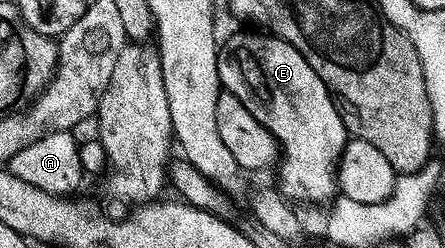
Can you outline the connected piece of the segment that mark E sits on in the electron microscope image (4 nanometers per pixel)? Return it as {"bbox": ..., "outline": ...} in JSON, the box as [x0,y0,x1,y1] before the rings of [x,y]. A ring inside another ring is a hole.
{"bbox":[218,32,348,204],"outline":[[[262,32],[254,33],[258,34],[238,34],[224,42],[221,47],[218,56],[218,81],[221,89],[236,96],[236,100],[240,100],[240,104],[244,104],[244,108],[248,108],[248,112],[252,112],[258,123],[268,128],[268,132],[272,132],[278,142],[284,157],[276,166],[276,186],[282,197],[294,204],[326,201],[329,203],[338,190],[338,162],[342,159],[348,141],[344,120],[334,107],[334,99],[326,91],[324,82],[316,72],[312,72],[312,64],[308,64],[308,60],[300,56],[296,47],[288,44],[283,38],[267,36]]]}

